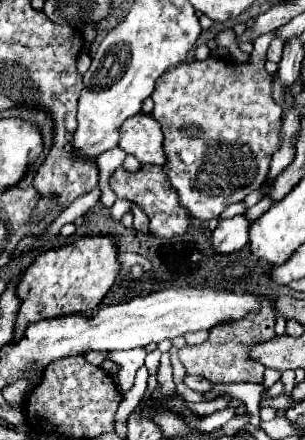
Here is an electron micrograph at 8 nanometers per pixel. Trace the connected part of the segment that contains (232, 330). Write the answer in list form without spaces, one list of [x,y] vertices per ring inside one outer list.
[[[263,303],[259,313],[247,315],[247,319],[239,319],[239,323],[219,323],[215,331],[209,331],[209,337],[201,345],[185,345],[179,349],[179,359],[185,365],[189,375],[201,375],[211,383],[261,383],[263,381],[263,364],[251,359],[249,347],[253,343],[261,343],[275,337],[275,309],[271,303]]]

